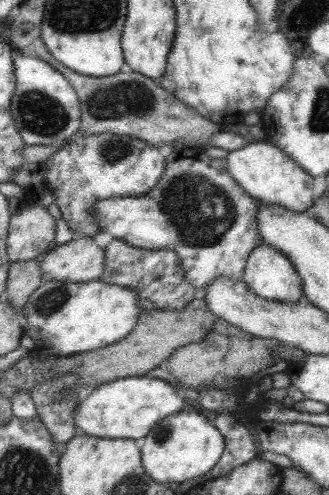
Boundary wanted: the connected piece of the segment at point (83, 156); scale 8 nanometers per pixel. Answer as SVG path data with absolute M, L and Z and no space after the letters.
M79 130L40 165L47 183L51 185L54 203L61 210L62 220L68 223L74 234L93 237L100 232L98 224L92 221L93 204L109 198L147 194L163 177L167 161L159 153L158 147L135 137L109 132L82 134Z

